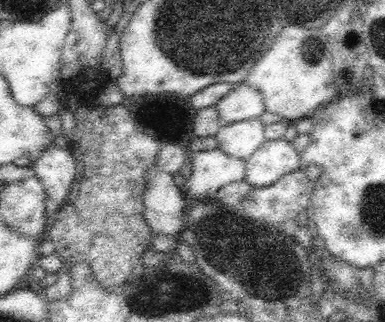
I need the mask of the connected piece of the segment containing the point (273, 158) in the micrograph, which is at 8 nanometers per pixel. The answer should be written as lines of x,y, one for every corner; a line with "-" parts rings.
285,139
265,141
245,161
244,179
255,188
275,184
288,172
300,168
300,153

